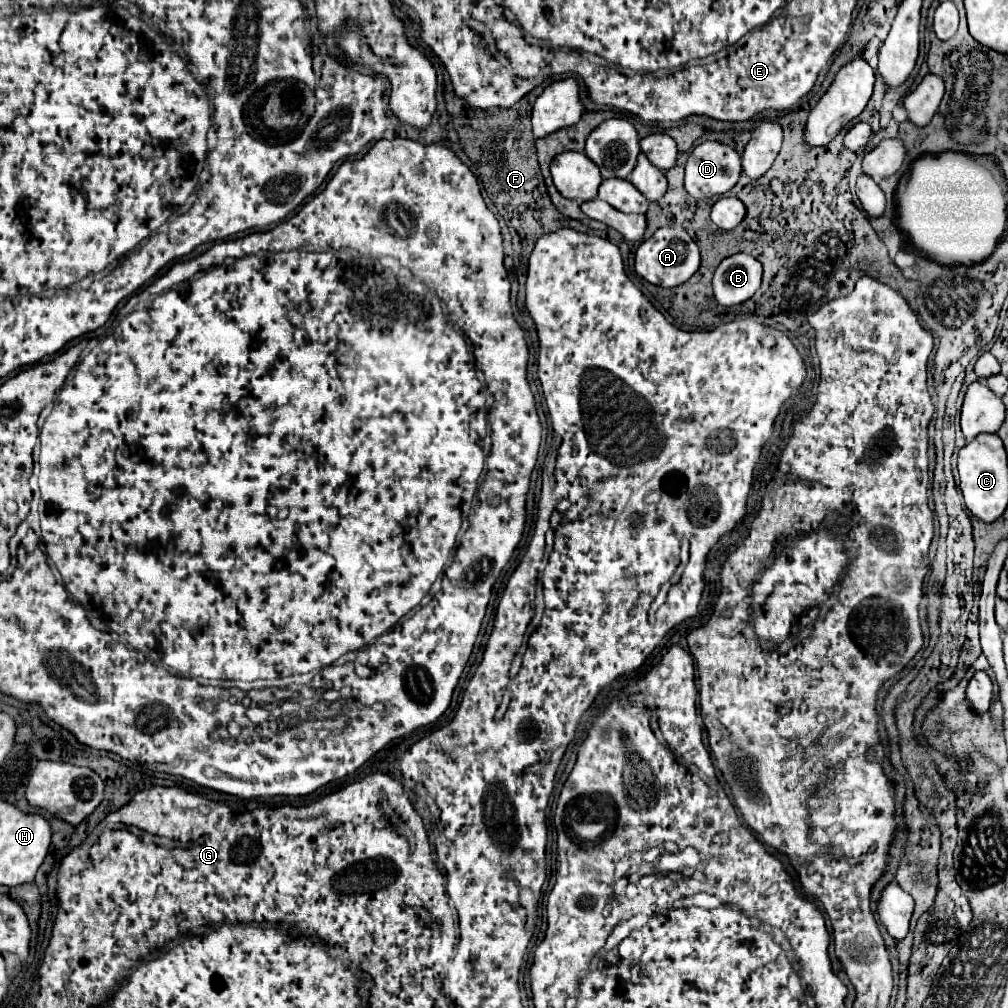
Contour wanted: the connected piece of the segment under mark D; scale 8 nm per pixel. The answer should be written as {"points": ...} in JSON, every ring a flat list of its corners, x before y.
{"points":[[701,142,693,148,685,164,685,190,705,200,729,192,741,174,739,154,719,142]]}

